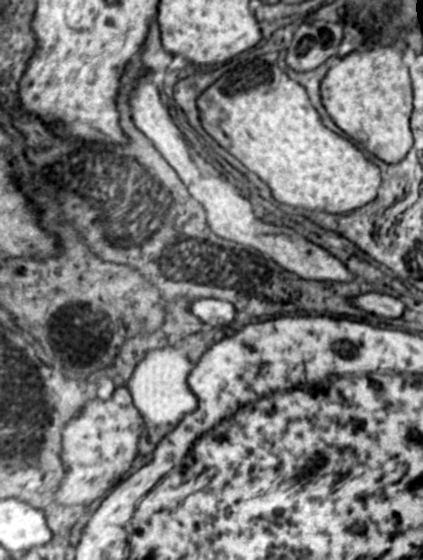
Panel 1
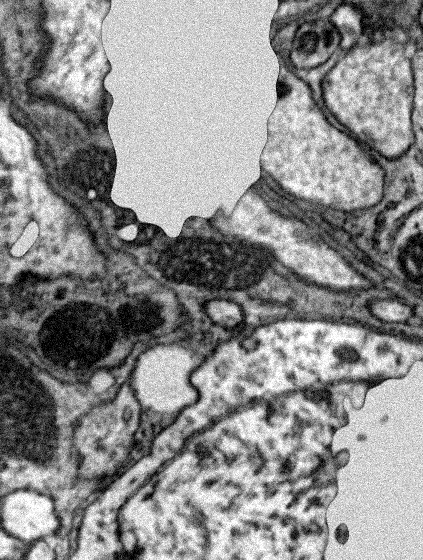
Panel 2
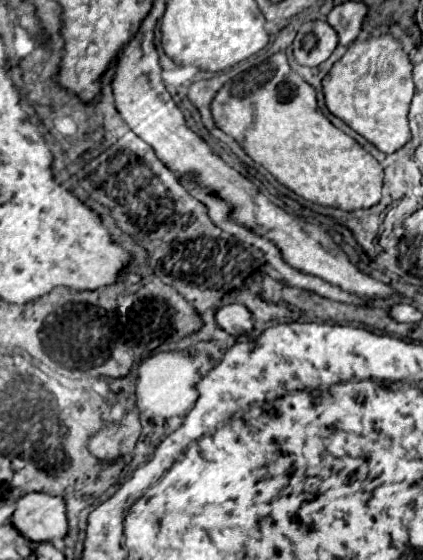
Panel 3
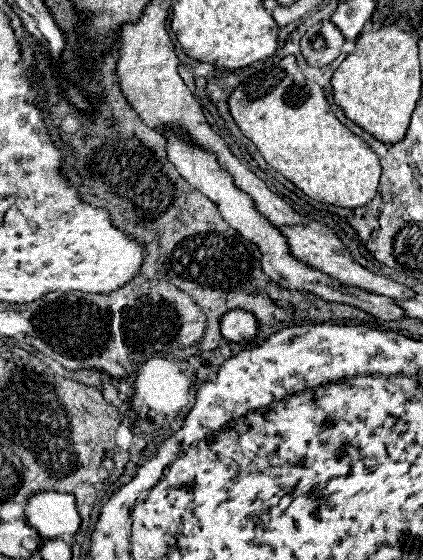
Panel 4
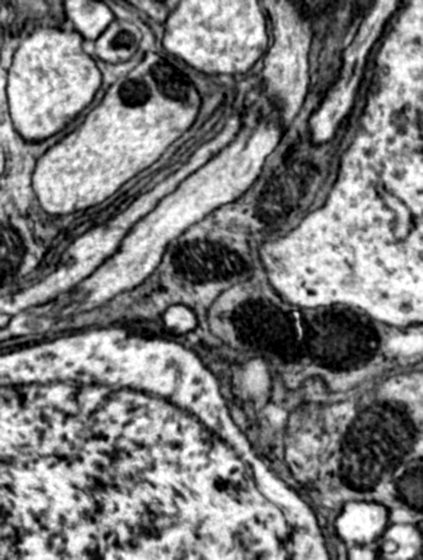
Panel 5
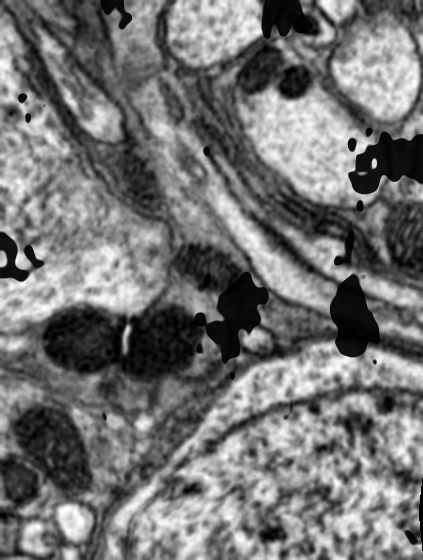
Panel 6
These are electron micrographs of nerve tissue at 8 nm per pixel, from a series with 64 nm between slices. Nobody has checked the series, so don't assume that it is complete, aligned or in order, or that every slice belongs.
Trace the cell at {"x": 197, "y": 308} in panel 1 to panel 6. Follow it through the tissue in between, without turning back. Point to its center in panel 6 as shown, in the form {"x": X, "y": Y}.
{"x": 262, "y": 343}

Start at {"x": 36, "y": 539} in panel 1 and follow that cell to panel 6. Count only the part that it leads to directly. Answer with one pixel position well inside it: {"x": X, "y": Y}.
{"x": 78, "y": 523}

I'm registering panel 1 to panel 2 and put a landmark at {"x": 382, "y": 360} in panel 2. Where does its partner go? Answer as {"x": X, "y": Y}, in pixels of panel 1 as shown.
{"x": 384, "y": 357}

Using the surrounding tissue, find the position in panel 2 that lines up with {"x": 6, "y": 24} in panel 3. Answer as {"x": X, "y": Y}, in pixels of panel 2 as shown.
{"x": 2, "y": 20}

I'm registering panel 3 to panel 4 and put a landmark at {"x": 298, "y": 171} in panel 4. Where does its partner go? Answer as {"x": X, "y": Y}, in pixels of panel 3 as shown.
{"x": 296, "y": 173}

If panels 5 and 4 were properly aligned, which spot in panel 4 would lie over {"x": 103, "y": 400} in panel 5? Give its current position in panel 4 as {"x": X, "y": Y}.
{"x": 323, "y": 403}

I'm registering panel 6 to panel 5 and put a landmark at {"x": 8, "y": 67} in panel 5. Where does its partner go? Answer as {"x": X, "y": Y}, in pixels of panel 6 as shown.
{"x": 420, "y": 56}

